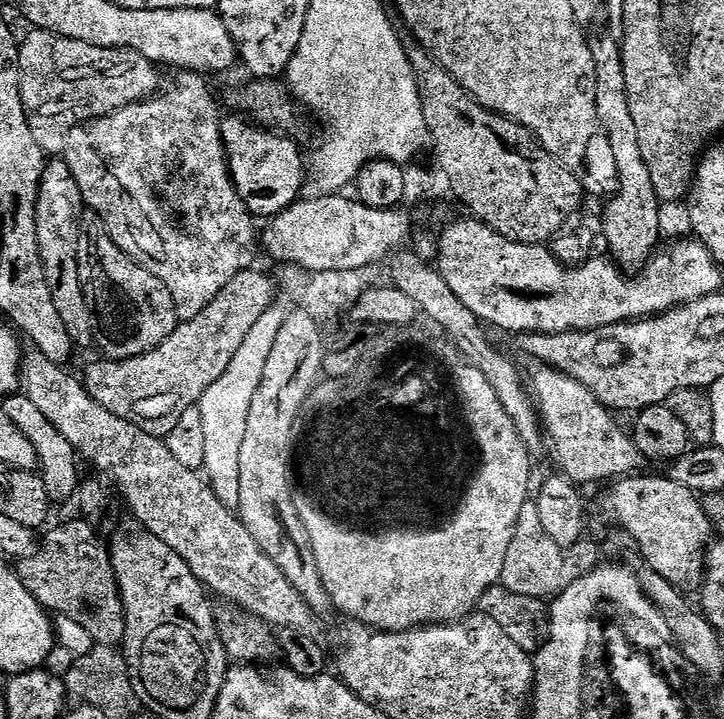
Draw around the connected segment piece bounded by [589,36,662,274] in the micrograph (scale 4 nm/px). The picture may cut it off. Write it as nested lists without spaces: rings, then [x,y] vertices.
[[[610,36],[589,39],[591,57],[595,66],[595,105],[598,118],[603,124],[604,133],[613,151],[614,164],[618,169],[619,189],[605,204],[602,216],[602,232],[610,250],[613,263],[628,274],[641,270],[652,258],[662,238],[660,231],[661,201],[658,200],[650,170],[638,143],[638,130],[631,117],[629,95],[626,94],[625,67],[622,66],[621,43]]]

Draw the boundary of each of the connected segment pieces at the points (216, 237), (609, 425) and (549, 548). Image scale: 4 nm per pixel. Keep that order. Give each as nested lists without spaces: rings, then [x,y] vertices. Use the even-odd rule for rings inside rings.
[[[181,71],[176,80],[176,85],[163,94],[157,95],[151,100],[142,100],[138,104],[131,104],[122,110],[112,112],[108,116],[100,116],[96,120],[88,120],[85,124],[79,124],[77,128],[72,128],[70,134],[64,139],[62,145],[62,158],[70,166],[74,174],[74,182],[78,182],[78,190],[82,190],[82,198],[85,205],[91,211],[96,212],[102,218],[104,228],[110,234],[110,238],[120,247],[125,254],[130,257],[135,264],[140,264],[154,278],[158,278],[170,290],[170,298],[174,298],[177,317],[181,321],[194,318],[222,294],[222,290],[239,272],[249,271],[256,260],[256,248],[258,252],[258,224],[248,207],[242,202],[238,190],[232,181],[232,175],[228,172],[228,155],[224,152],[224,139],[220,122],[222,111],[216,105],[216,100],[212,97],[212,92],[208,89],[208,84],[203,75],[199,72]]]
[[[540,366],[534,370],[536,371],[531,378],[528,378],[528,388],[541,421],[546,444],[550,446],[550,456],[559,469],[557,471],[564,478],[578,486],[583,486],[608,478],[609,480],[626,478],[641,469],[639,467],[644,463],[644,457],[633,443],[631,435],[620,428],[614,420],[615,415],[597,399],[592,391],[582,386],[576,379],[553,368]]]
[[[528,499],[522,506],[522,514],[518,514],[518,522],[514,530],[514,538],[510,538],[510,546],[506,549],[506,558],[502,562],[500,584],[506,590],[514,590],[514,594],[526,594],[526,598],[538,598],[547,601],[555,597],[564,587],[564,558],[566,552],[546,533],[538,514],[535,499]]]

